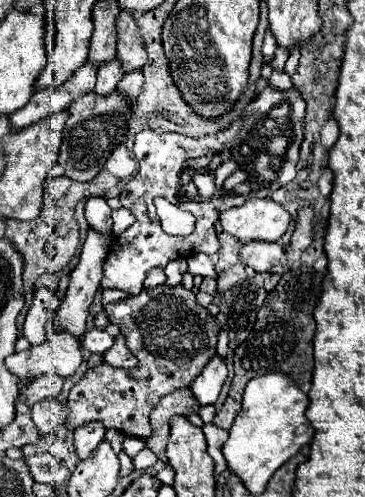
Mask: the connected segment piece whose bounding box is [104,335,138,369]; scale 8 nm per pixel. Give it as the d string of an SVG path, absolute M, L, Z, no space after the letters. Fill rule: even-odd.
M116 335L114 345L104 353L104 363L112 365L112 367L130 369L130 367L136 367L138 365L138 359L128 351L126 339L122 335Z

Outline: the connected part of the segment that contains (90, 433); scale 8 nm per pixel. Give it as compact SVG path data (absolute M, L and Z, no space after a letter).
M92 421L84 427L78 427L74 431L74 447L76 447L78 457L86 459L98 447L98 443L104 439L104 433L106 433L106 429L98 421Z

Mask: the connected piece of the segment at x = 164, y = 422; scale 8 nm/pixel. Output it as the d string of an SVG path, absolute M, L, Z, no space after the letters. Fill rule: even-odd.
M180 389L174 391L166 397L160 399L160 403L154 407L150 415L150 425L152 425L152 435L146 439L146 447L162 461L166 461L166 445L170 437L170 417L172 415L192 415L198 413L200 405L196 403L194 395L190 389Z

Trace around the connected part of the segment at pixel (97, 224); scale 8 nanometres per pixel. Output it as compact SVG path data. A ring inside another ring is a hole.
M104 197L86 199L84 217L86 217L90 229L94 229L96 233L102 233L102 235L112 233L112 217L110 217L110 213L112 213L112 209L108 207Z

